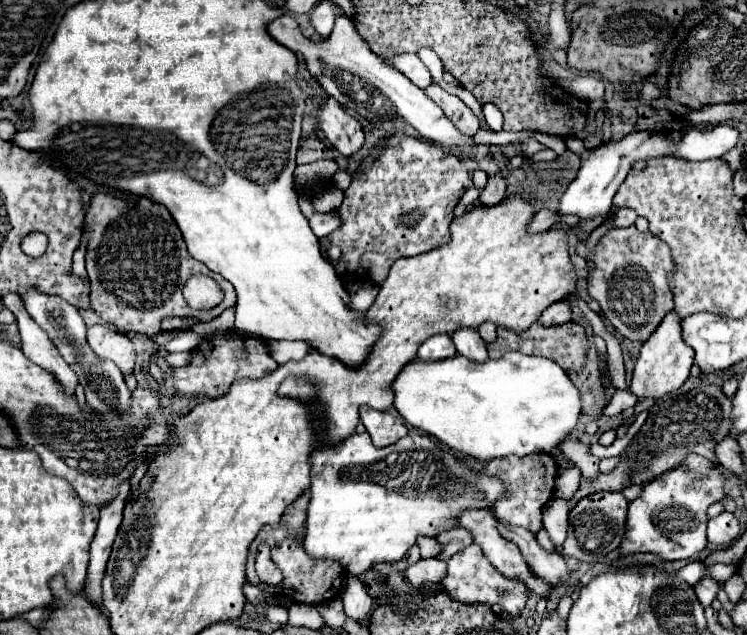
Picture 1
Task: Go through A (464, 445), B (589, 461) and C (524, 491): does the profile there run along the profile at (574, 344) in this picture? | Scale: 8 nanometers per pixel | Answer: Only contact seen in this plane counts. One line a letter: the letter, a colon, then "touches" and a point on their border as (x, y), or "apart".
A: touches (533, 355)
B: apart
C: apart

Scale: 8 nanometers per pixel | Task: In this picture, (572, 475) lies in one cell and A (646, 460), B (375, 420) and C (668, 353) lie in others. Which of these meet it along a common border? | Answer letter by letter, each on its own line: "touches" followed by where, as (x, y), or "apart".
A: touches (577, 488)
B: apart
C: apart

